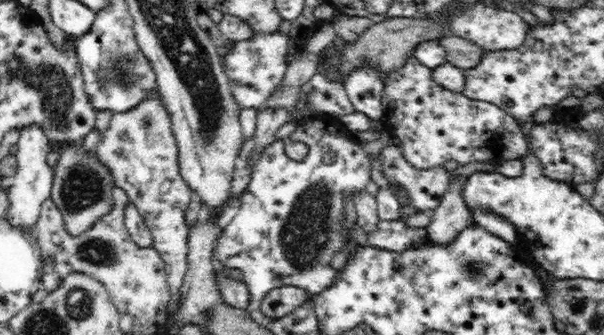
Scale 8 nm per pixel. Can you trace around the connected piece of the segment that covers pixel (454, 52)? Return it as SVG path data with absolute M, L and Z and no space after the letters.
M454 35L441 36L435 42L443 47L447 63L459 69L475 68L485 54L484 49Z

